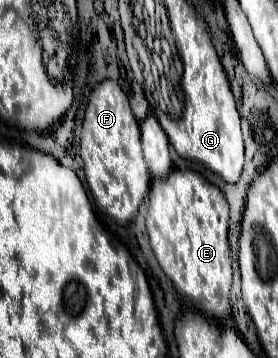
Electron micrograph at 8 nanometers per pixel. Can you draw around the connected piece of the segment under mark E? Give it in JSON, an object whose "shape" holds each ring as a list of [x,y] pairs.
{"shape":[[[172,169],[166,179],[154,179],[148,197],[146,229],[152,251],[184,299],[204,315],[224,319],[230,313],[230,207],[224,193],[196,171]]]}

